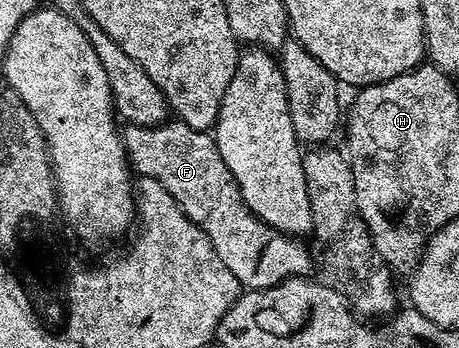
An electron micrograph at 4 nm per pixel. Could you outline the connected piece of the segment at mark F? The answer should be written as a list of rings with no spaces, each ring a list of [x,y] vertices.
[[[165,121],[157,125],[157,127],[143,127],[142,125],[128,125],[123,128],[122,138],[124,141],[124,151],[128,155],[128,162],[131,170],[137,176],[145,175],[154,181],[158,181],[158,185],[162,185],[162,189],[166,189],[166,193],[170,193],[170,197],[174,197],[174,201],[178,201],[178,205],[182,209],[182,213],[186,213],[186,217],[190,217],[190,221],[194,221],[194,225],[198,225],[202,229],[202,233],[206,233],[206,237],[210,237],[210,245],[214,245],[214,253],[218,253],[218,258],[226,264],[226,269],[230,269],[230,273],[234,273],[234,277],[238,277],[241,288],[257,291],[258,289],[266,289],[278,285],[287,279],[297,277],[308,277],[312,272],[312,255],[303,247],[301,240],[294,235],[285,235],[283,231],[274,231],[270,225],[266,225],[252,210],[242,201],[242,195],[238,189],[238,185],[234,181],[234,177],[230,173],[230,169],[226,165],[226,161],[222,161],[222,153],[218,153],[215,138],[207,131],[199,131],[198,129],[190,129],[190,125],[179,121]]]

